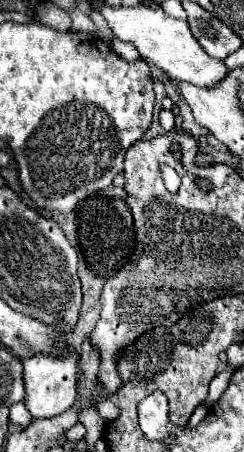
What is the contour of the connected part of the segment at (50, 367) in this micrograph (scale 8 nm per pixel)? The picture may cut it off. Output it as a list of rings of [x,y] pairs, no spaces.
[[[67,344],[67,354],[35,354],[23,360],[25,366],[25,402],[33,418],[53,418],[67,412],[77,400],[77,352],[73,346]]]

